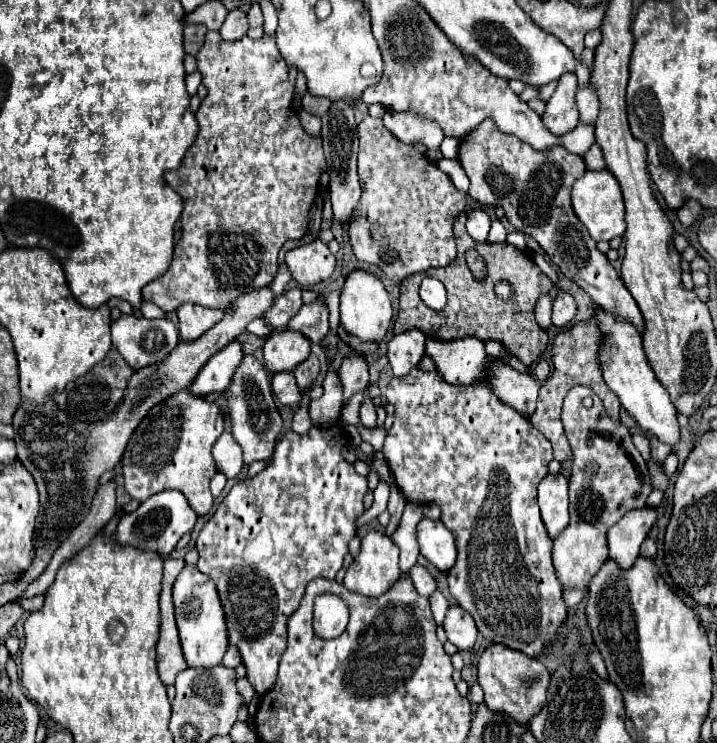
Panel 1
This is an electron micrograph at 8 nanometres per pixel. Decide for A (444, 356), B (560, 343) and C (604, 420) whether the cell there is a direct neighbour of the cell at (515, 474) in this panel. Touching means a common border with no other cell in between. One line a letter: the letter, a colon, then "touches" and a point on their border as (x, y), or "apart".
A: touches (487, 387)
B: touches (543, 435)
C: touches (554, 566)

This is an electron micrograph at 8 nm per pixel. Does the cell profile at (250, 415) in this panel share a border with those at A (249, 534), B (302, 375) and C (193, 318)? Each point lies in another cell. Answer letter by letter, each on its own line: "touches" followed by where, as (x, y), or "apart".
A: touches (275, 446)
B: apart
C: apart

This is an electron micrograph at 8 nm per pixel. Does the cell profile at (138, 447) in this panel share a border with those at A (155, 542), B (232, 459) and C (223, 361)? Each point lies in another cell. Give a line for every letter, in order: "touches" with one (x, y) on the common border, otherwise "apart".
A: touches (177, 491)
B: touches (212, 453)
C: touches (195, 394)

